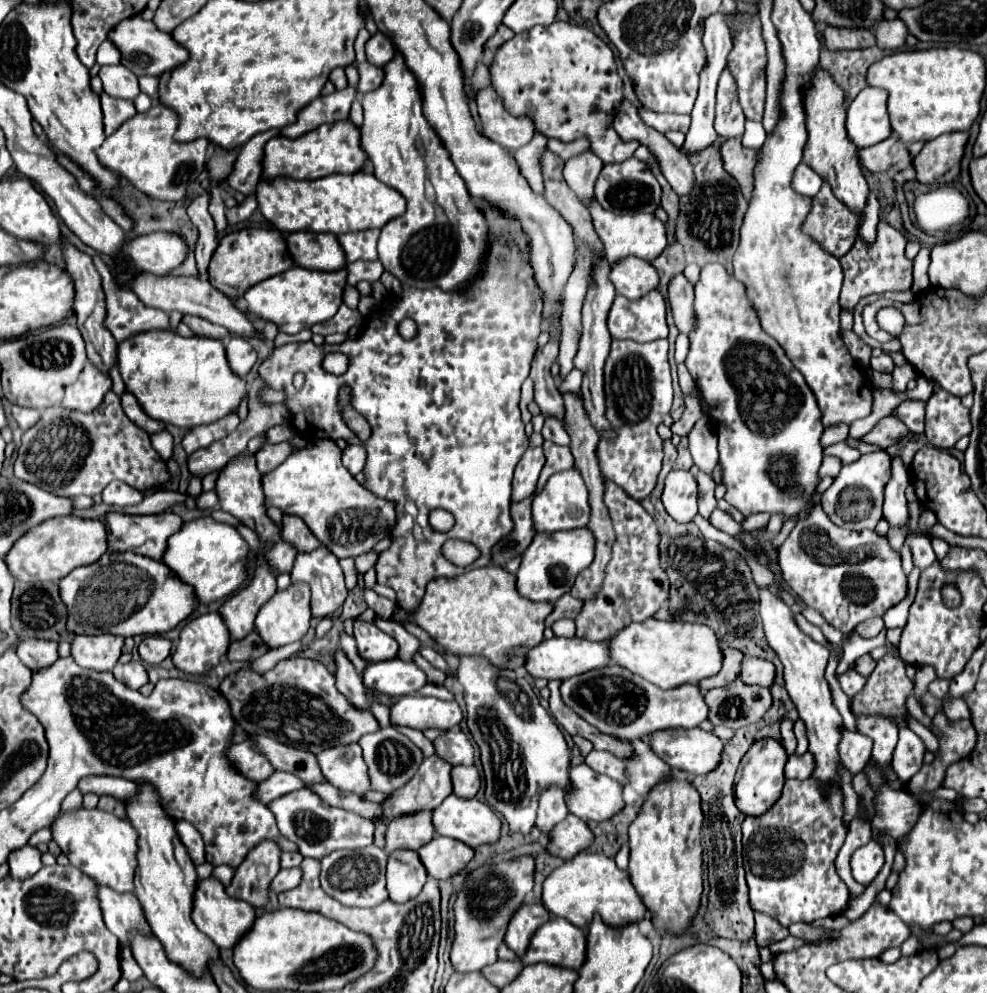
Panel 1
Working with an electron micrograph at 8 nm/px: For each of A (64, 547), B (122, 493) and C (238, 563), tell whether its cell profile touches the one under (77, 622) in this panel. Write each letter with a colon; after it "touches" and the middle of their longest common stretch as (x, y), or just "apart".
A: touches (84, 565)
B: apart
C: touches (182, 580)

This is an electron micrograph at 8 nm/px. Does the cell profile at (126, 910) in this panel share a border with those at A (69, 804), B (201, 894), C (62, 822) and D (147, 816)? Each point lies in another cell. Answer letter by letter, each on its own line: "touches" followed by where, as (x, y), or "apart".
A: apart
B: apart
C: touches (113, 889)
D: touches (143, 912)

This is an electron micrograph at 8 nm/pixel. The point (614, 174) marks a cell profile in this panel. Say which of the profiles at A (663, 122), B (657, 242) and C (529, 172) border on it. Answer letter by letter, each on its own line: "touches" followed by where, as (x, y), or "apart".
A: apart
B: touches (620, 214)
C: apart

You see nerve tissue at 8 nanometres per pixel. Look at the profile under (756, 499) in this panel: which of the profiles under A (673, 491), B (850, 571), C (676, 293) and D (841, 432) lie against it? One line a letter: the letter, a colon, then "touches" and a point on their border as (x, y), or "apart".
A: apart
B: touches (807, 513)
C: touches (693, 310)
D: touches (820, 438)

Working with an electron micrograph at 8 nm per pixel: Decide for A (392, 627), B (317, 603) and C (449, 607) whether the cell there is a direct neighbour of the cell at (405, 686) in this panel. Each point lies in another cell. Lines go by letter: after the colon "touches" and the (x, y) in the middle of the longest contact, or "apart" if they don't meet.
A: touches (403, 659)
B: apart
C: apart

